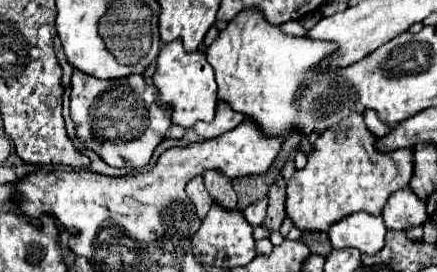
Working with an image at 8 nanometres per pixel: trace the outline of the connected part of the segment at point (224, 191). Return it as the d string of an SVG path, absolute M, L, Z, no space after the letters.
M206 172L202 174L202 178L208 194L218 206L222 206L224 210L236 210L236 192L232 190L232 182L228 178L222 178L214 172Z

